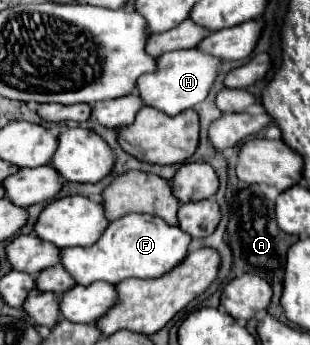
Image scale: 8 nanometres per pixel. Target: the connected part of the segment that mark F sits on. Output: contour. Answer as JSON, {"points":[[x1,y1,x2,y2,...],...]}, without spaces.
{"points":[[133,213,133,215,125,215,125,219,117,219,117,221,109,223,109,227,105,229,105,233,101,235,101,239,95,245,63,249,61,251,61,265,73,275,73,279,79,285,91,285,95,281,107,281,107,283,117,285,117,283,131,279,131,277,157,279,157,277,163,277,165,273,169,273,171,269,175,269,187,257,189,243,191,243,191,237,185,235,185,231,181,231,179,227,167,225,161,217]]}

